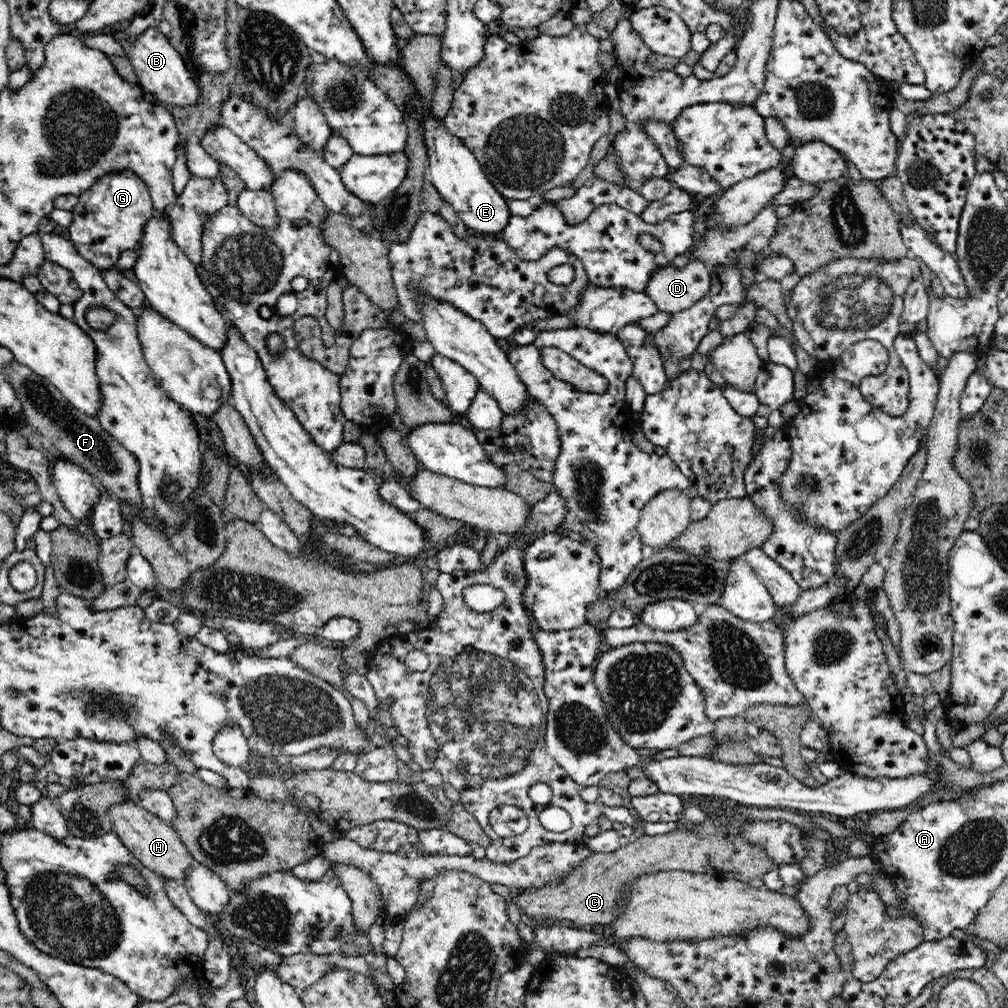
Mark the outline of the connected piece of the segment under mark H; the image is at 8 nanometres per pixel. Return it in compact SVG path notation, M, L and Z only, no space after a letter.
M128 800L121 804L114 804L110 808L109 814L116 827L115 834L132 855L142 861L144 866L151 868L156 874L166 879L186 878L188 870L192 868L192 864L195 864L196 860L172 826L167 826L158 816L152 815L140 805Z

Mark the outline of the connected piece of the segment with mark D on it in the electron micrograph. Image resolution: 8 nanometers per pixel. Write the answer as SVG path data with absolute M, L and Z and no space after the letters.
M692 260L684 268L676 268L671 264L660 267L659 271L652 272L649 286L644 290L651 300L655 301L659 311L668 314L683 312L691 308L696 302L702 300L711 292L712 281L707 266L699 260Z

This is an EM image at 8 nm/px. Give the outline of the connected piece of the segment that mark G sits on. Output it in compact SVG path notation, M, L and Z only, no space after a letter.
M104 175L78 196L78 203L72 210L74 220L63 233L73 242L77 253L98 271L108 271L114 268L121 252L138 247L148 220L155 216L154 209L151 194L138 176Z

